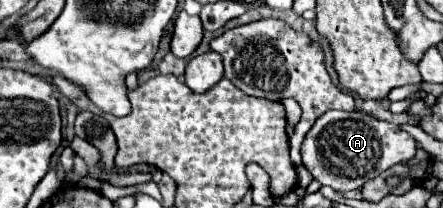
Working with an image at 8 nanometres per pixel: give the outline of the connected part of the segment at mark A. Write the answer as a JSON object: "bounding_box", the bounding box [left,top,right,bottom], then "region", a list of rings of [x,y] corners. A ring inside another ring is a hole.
{"bounding_box":[302,110,418,192],"region":[[[328,110],[308,132],[302,144],[302,164],[324,186],[336,192],[358,190],[364,182],[376,178],[394,164],[408,162],[416,156],[418,142],[400,126],[382,122],[362,110]]]}

